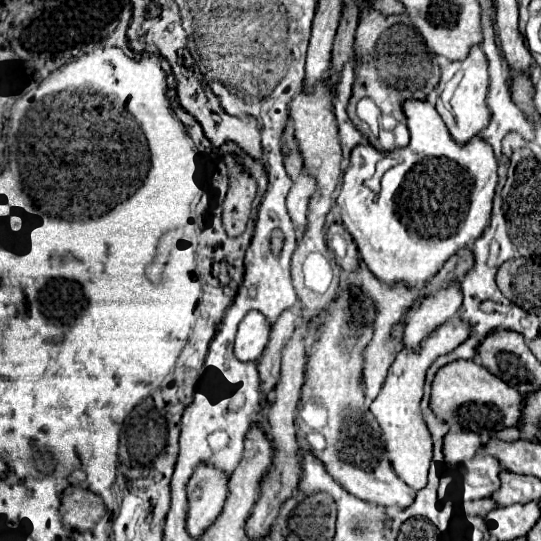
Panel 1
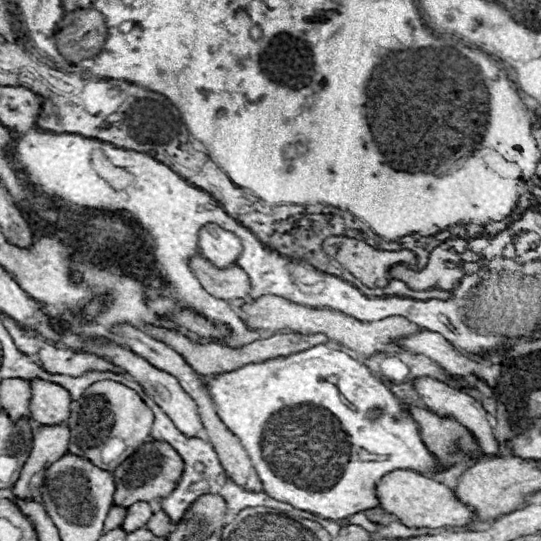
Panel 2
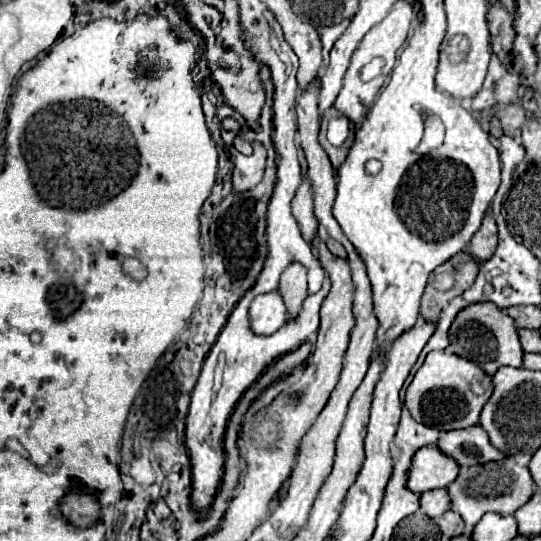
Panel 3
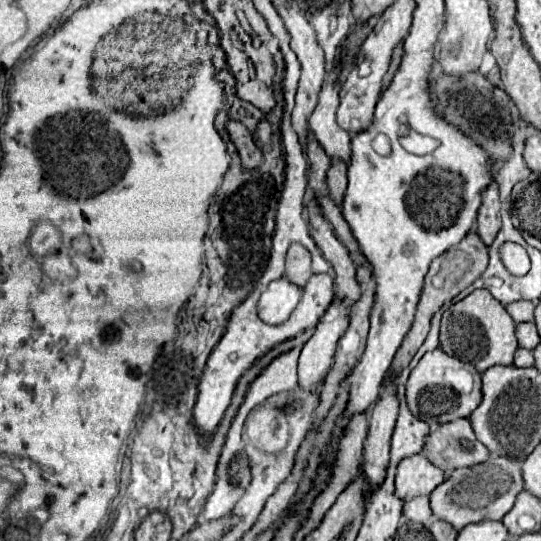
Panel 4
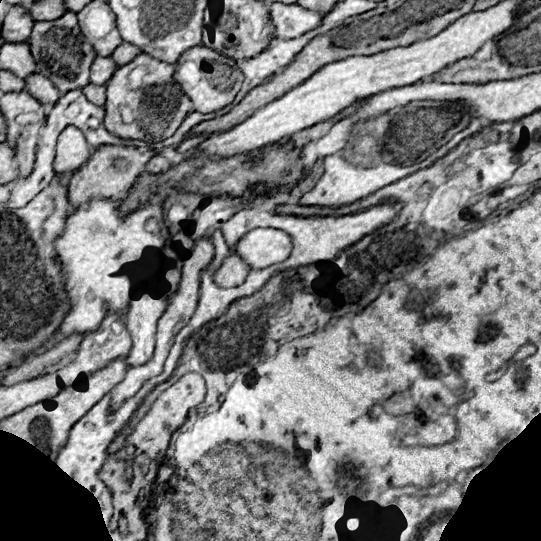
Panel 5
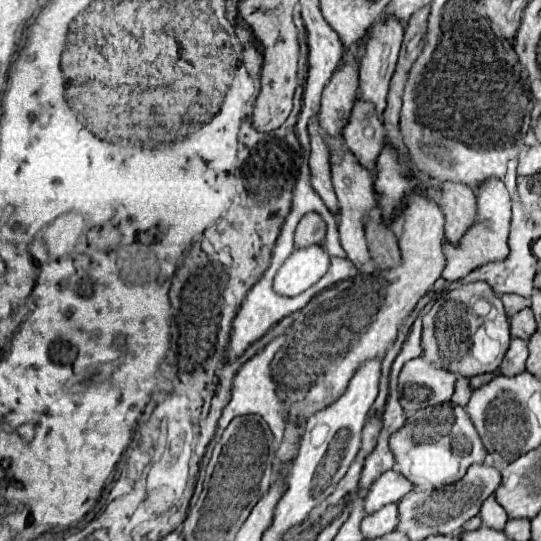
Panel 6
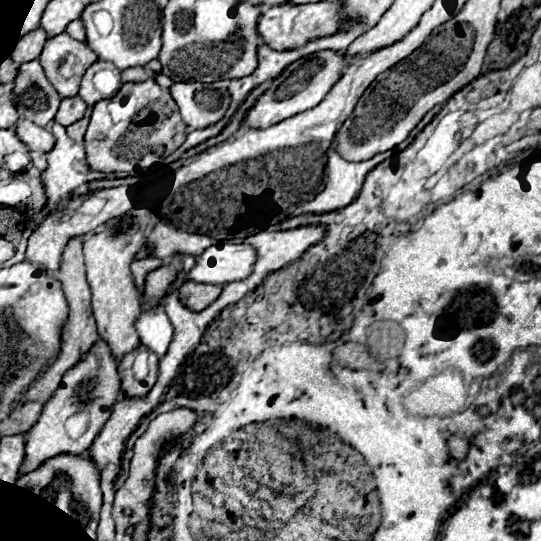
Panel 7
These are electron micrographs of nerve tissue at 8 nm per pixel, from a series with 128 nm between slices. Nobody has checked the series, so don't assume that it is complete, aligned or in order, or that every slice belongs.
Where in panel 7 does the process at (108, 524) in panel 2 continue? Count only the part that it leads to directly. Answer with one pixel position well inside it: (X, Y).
(101, 80)

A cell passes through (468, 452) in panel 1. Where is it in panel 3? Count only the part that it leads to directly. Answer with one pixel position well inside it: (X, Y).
(429, 470)

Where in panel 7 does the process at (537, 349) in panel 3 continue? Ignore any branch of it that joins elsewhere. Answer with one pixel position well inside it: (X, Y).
(72, 107)

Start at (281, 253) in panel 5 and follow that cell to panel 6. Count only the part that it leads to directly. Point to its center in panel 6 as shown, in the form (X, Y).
(305, 267)

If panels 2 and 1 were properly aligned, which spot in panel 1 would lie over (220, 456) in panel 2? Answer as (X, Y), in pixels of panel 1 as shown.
(462, 279)

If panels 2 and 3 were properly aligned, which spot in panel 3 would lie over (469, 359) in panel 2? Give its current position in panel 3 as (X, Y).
(313, 58)

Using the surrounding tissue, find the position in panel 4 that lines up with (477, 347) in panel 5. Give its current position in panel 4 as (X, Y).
(60, 334)

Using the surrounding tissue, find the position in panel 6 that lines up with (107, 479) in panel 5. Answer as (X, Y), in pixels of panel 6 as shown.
(275, 6)

